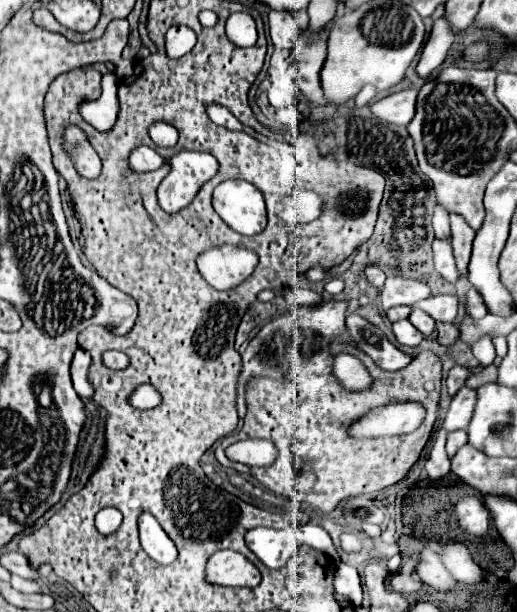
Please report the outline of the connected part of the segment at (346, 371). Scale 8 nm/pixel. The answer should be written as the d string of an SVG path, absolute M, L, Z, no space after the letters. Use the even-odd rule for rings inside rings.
M338 355L334 359L334 377L352 391L362 391L368 389L370 385L370 375L366 371L366 367L352 355Z

